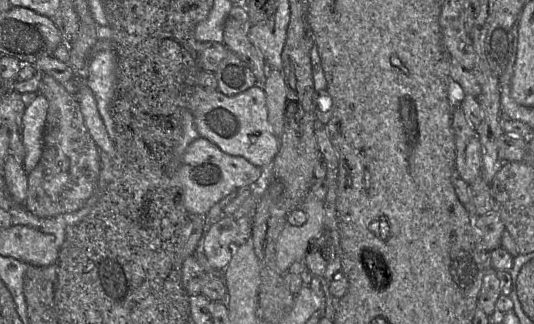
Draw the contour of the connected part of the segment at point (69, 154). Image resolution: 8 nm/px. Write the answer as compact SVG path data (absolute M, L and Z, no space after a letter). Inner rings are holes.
M49 75L43 76L39 92L49 102L45 127L45 143L38 165L33 171L28 173L28 192L25 207L38 217L49 218L64 213L72 213L84 207L96 191L101 170L101 157L100 148L86 127L76 95L69 93L59 82Z

